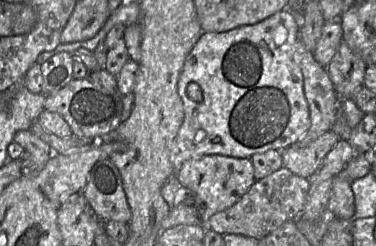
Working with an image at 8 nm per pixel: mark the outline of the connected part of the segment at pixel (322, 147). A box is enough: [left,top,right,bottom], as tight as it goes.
[281,130,341,179]

